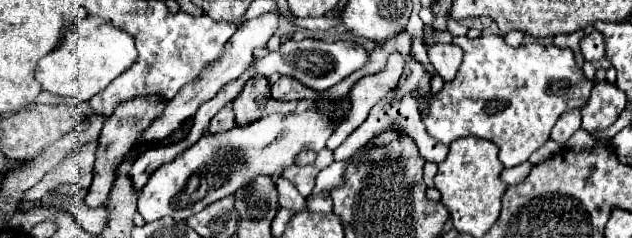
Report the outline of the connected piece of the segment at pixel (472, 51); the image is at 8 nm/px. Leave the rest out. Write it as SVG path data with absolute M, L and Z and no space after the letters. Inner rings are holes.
M456 36L453 43L461 46L465 52L463 64L457 76L447 82L441 92L431 92L425 96L429 112L421 112L421 120L427 128L427 134L441 144L451 144L453 140L469 134L495 142L499 146L499 160L505 168L527 162L529 156L549 140L549 132L557 118L569 108L581 108L593 88L593 82L585 80L583 70L575 64L573 52L569 48L557 48L553 44L543 46L539 42L513 48L505 44L501 36L479 36L475 40Z

